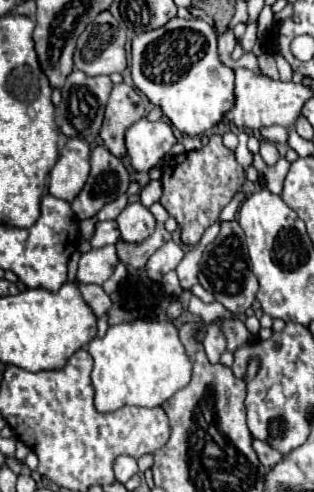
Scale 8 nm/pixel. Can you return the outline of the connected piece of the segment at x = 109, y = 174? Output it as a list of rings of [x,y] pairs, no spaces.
[[[97,146],[91,152],[91,174],[71,208],[79,220],[93,218],[105,204],[125,194],[129,184],[131,170],[105,146]]]

